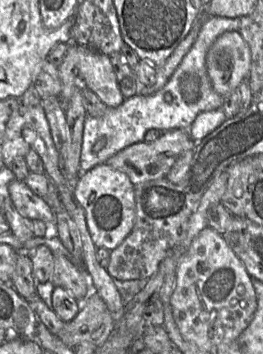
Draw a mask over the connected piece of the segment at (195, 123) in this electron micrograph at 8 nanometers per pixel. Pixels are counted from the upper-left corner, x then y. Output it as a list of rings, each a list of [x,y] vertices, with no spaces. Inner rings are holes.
[[[218,16],[207,17],[203,20],[199,34],[190,50],[183,57],[174,73],[160,90],[149,96],[135,94],[132,97],[125,98],[123,103],[118,107],[108,108],[103,117],[96,118],[87,115],[83,129],[80,172],[89,171],[93,167],[105,163],[110,157],[124,148],[138,142],[143,142],[146,132],[150,129],[158,129],[163,132],[172,129],[188,130],[190,137],[195,142],[198,142],[214,129],[219,127],[227,119],[227,117],[222,109],[223,96],[214,90],[207,73],[206,54],[211,45],[221,34],[227,31],[238,31],[239,27],[240,18],[226,18]],[[167,92],[172,95],[172,101],[169,103],[164,100],[164,95]]]

